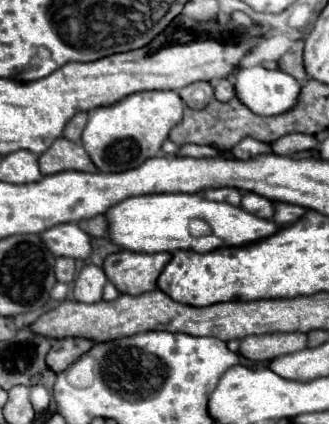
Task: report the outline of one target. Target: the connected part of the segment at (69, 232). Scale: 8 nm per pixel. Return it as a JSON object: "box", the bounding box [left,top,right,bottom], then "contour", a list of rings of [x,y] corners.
{"box":[42,223,92,259],"contour":[[[62,223],[52,229],[46,229],[42,241],[56,257],[72,257],[72,259],[88,259],[92,253],[90,237],[76,223]]]}

